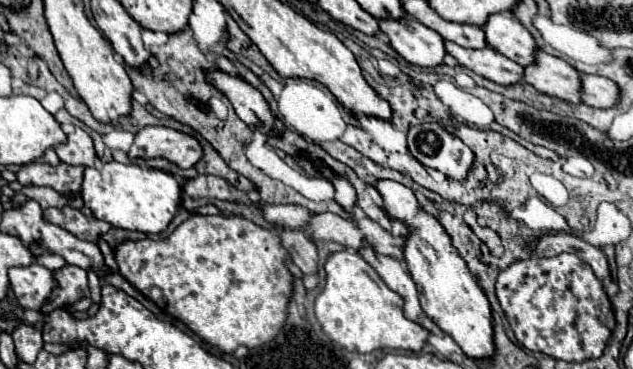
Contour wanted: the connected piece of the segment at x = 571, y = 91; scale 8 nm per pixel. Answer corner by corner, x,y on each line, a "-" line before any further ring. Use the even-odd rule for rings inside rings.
536,50
534,62
524,68
524,82
546,96
578,102
578,70
542,50

